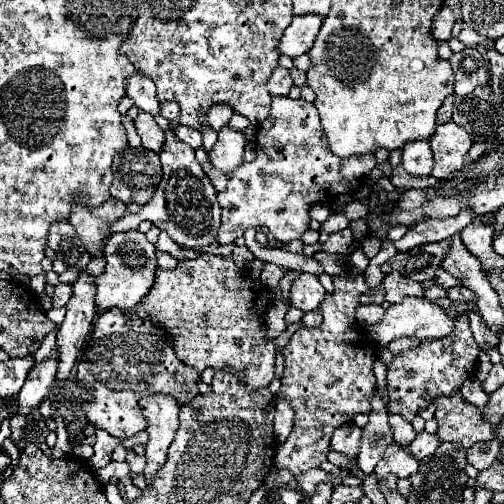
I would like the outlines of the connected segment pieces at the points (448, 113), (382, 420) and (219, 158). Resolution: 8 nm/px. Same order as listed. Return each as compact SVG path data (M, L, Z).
M448 97L444 101L444 105L440 107L440 111L438 111L438 123L452 121L452 107L454 107L454 97Z
M376 389L372 395L370 421L362 429L360 455L358 455L358 465L366 475L374 471L376 463L382 459L382 453L390 443L394 443L394 439L392 439L392 429L388 425L388 411L382 403L382 395Z
M224 125L222 131L218 131L218 141L210 151L210 161L220 171L230 173L242 163L244 147L246 147L244 133L232 129L230 125Z

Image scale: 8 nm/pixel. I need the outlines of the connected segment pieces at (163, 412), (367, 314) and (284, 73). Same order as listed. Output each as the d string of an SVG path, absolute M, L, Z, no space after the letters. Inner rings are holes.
M150 395L140 399L140 407L146 417L146 433L150 441L146 443L146 481L152 483L156 471L166 463L166 451L178 431L178 411L180 403L166 395Z
M360 305L360 307L356 307L356 319L364 327L378 323L382 317L384 317L384 309L380 305Z
M278 67L278 69L272 73L272 79L268 81L268 91L270 91L270 95L274 95L274 97L276 97L276 95L288 97L292 85L294 85L294 81L292 81L292 77L290 77L290 71L288 71L286 67Z

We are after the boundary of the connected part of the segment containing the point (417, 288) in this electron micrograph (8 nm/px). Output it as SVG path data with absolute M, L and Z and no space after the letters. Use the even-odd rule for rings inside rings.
M392 271L384 277L382 281L382 289L384 289L384 299L388 303L400 303L404 297L422 297L424 287L418 281L406 279L404 275Z

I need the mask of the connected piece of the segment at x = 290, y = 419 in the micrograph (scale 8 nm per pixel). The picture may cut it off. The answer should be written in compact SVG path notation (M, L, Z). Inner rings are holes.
M276 399L276 417L274 417L274 433L276 439L280 443L284 443L288 439L288 433L292 431L292 423L294 423L294 411L288 403L284 403L282 399Z

